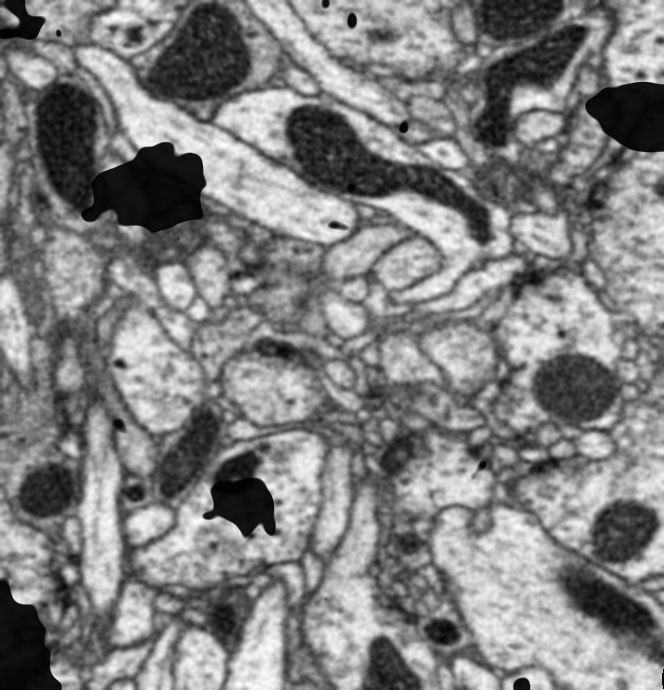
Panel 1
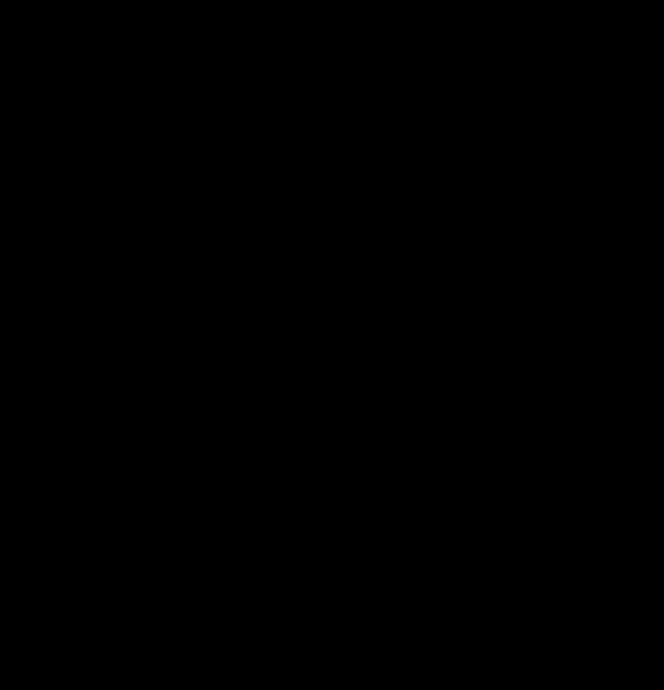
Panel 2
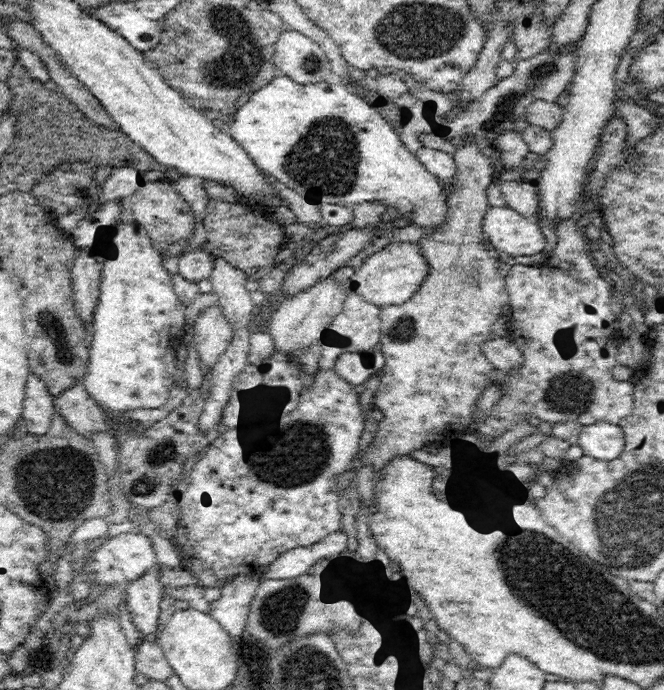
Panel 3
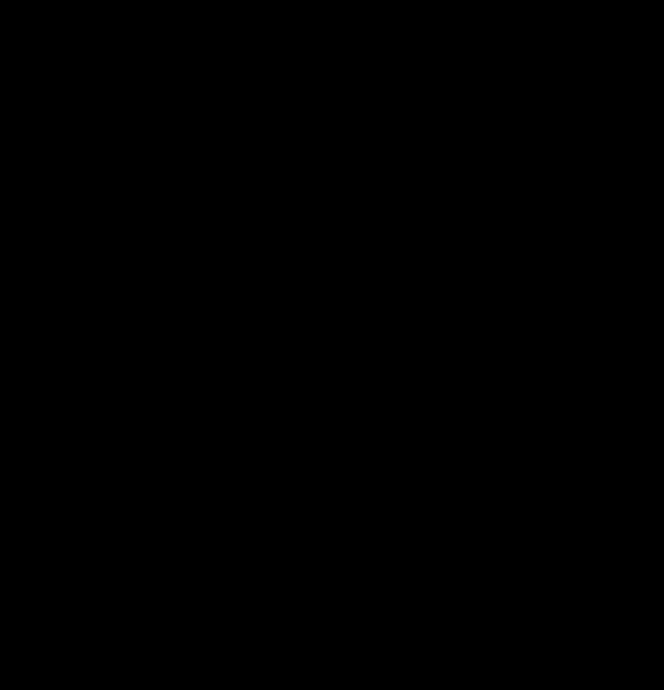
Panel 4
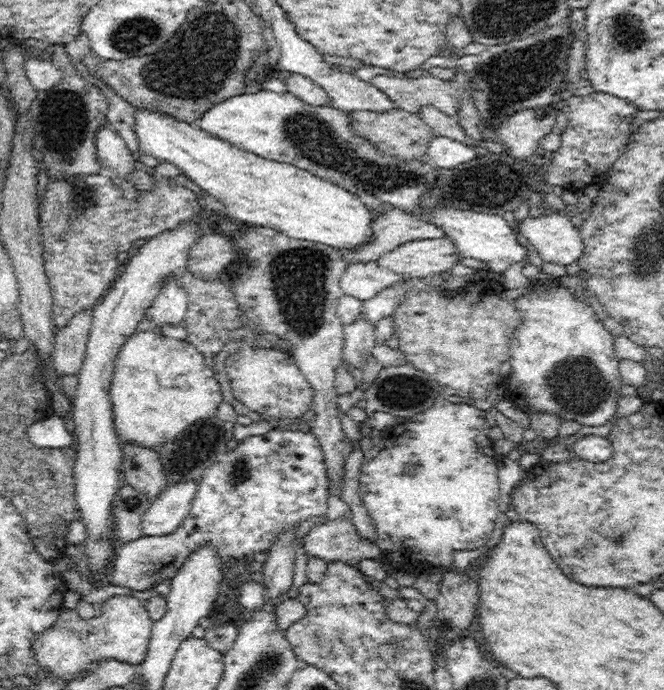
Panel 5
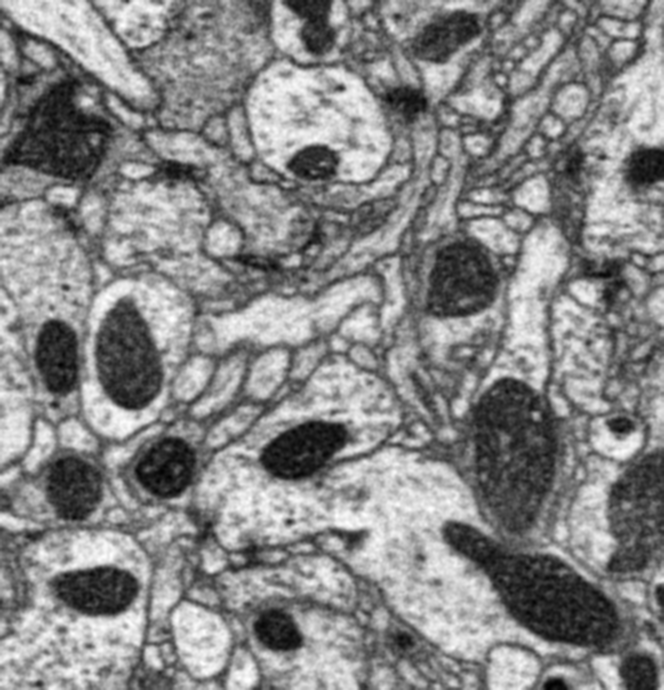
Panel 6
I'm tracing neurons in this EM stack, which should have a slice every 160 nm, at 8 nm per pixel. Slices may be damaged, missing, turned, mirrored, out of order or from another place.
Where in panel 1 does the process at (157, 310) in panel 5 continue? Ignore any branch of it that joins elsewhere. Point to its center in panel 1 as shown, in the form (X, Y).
(176, 286)

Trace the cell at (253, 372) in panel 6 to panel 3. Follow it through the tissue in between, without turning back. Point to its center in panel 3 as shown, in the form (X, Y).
(299, 322)

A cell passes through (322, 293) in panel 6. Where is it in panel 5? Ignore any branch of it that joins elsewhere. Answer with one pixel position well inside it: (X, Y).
(424, 259)

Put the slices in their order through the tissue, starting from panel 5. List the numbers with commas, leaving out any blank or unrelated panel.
5, 1, 3, 6

